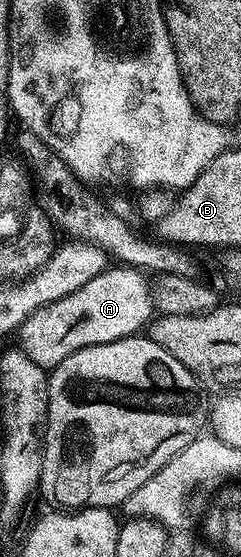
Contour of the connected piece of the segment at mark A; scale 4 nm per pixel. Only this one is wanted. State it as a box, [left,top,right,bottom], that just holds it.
[17,264,153,368]

